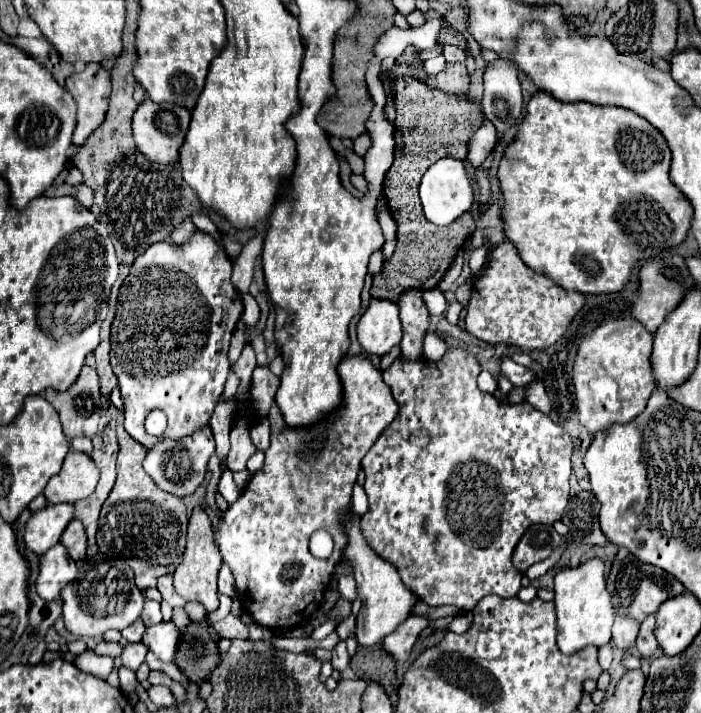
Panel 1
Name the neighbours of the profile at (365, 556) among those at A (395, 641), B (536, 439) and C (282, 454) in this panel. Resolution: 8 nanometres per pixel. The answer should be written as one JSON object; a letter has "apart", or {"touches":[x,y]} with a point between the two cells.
{"A":{"touches":[394,629]},"B":{"touches":[387,560]},"C":{"touches":[346,540]}}

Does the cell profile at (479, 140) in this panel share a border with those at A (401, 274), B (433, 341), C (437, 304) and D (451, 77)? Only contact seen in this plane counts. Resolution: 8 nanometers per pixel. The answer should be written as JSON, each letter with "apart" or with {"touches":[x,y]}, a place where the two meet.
{"A":{"touches":[471,137]},"B":"apart","C":"apart","D":"apart"}

